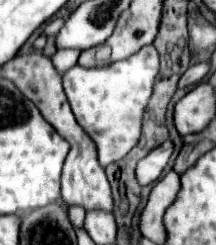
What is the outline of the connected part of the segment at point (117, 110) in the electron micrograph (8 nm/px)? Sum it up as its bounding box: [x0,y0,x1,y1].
[64,44,158,168]

